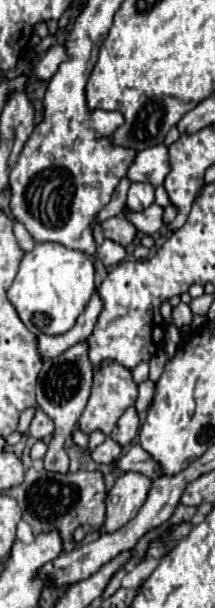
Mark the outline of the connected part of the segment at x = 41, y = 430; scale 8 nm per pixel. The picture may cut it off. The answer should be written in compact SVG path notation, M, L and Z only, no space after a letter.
M36 408L36 414L34 414L34 420L30 424L30 436L42 440L46 436L50 436L54 432L54 422L52 418L42 410L42 408Z

